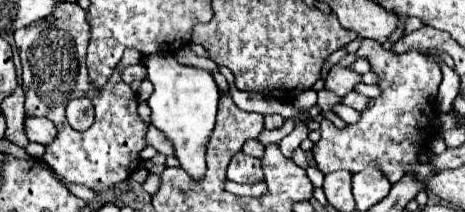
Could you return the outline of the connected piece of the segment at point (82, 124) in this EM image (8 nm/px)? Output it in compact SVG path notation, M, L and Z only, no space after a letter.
M71 100L67 104L67 120L73 130L89 130L93 124L93 118L87 118L85 114L77 114L77 100Z

